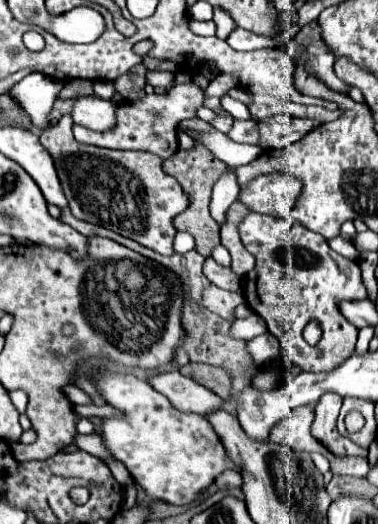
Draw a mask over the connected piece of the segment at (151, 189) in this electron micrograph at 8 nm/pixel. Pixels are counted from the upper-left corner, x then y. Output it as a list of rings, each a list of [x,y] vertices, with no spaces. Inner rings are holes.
[[[63,116],[55,126],[49,126],[39,136],[41,144],[53,158],[71,214],[83,222],[127,236],[159,254],[175,254],[173,238],[177,230],[173,226],[173,218],[187,210],[191,198],[173,176],[163,172],[163,160],[157,154],[141,150],[109,150],[97,146],[81,148],[73,138],[71,126],[71,116]]]

